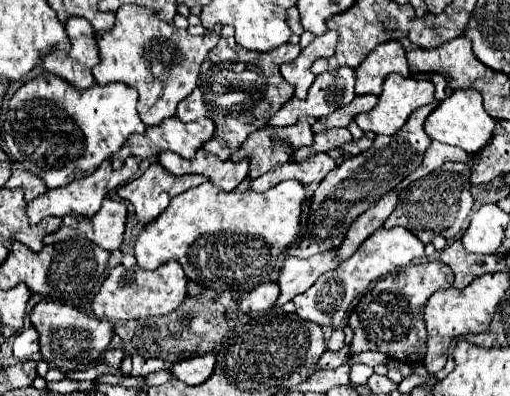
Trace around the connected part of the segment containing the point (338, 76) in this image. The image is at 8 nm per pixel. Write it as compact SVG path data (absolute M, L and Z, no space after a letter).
M339 67L335 71L327 71L325 75L317 75L305 99L293 97L285 107L281 107L271 119L269 125L285 127L297 123L301 117L325 117L335 109L351 103L355 99L355 69Z

